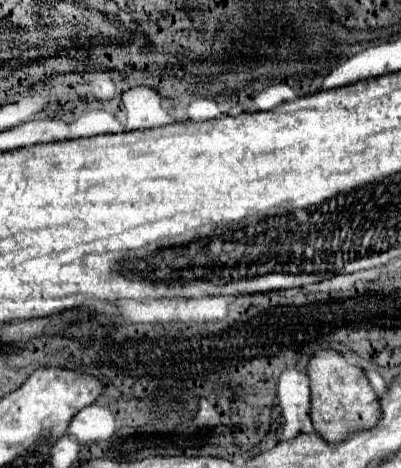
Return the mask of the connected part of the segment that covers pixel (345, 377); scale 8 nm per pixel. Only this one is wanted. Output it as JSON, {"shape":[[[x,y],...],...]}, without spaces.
{"shape":[[[320,350],[308,364],[308,378],[312,390],[310,416],[314,430],[330,444],[350,438],[358,430],[370,430],[378,424],[382,410],[380,400],[370,386],[362,368],[350,364],[342,354],[334,350]]]}

